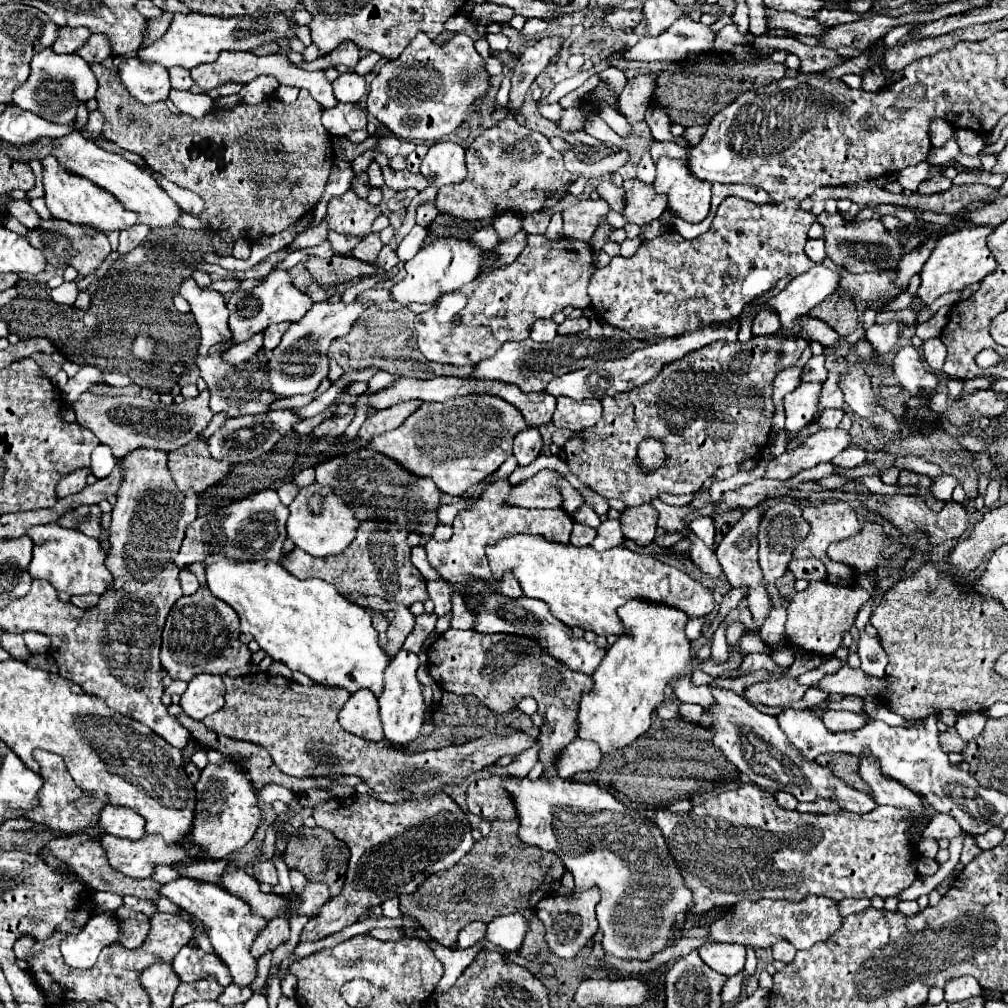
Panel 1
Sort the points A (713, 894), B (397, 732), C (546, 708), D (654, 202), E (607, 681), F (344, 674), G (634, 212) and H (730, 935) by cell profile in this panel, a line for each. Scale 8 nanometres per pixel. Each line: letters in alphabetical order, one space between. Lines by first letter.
A
B
C
D G
E
F
H

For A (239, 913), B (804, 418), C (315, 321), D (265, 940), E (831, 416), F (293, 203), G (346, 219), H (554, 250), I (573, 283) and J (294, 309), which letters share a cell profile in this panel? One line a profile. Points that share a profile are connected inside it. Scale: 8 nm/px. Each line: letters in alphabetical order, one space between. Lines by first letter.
A
B
C
D
E
F
G
H I
J

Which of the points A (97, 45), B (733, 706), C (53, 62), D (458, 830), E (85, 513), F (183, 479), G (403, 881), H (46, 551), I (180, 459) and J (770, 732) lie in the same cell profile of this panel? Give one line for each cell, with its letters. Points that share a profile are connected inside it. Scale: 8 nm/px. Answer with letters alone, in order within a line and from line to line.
A
B J
C
D G
E
F I
H

